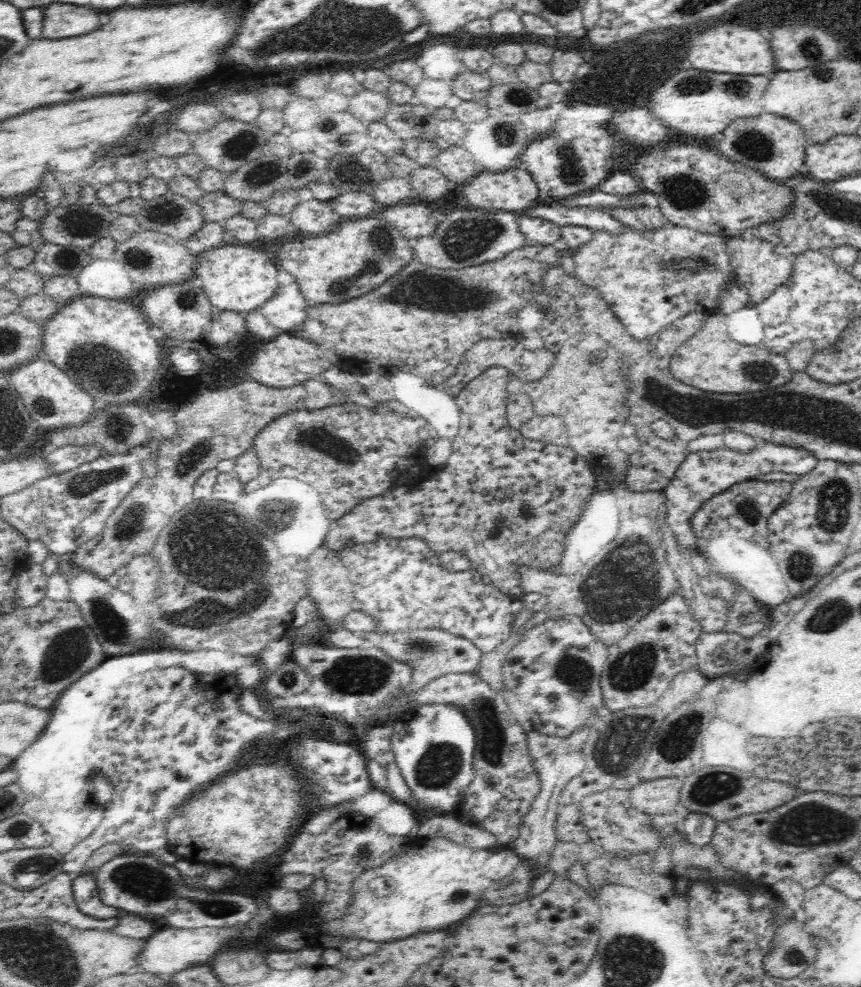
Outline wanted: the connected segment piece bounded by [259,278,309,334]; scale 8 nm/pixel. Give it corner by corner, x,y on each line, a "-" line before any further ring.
284,278
280,290
259,309
267,320
284,334
298,330
307,316
309,304
299,289
299,284

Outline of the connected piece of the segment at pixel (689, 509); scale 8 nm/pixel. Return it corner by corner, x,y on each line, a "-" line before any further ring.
763,440
750,452
734,451
720,447
711,451
687,452
684,462
679,464
673,480
663,490
666,497
666,530
675,535
675,540
682,550
695,553
698,538
692,529
693,514
702,508
706,500
722,494
732,486
746,481
756,481
758,478
779,476
796,478
813,470
813,462
807,459
806,450
796,447
776,444

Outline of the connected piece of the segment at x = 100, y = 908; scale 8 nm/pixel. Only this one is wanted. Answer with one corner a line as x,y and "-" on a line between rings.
77,872
73,875
73,897
77,907
88,916
109,919
117,916
118,910
108,906
99,897
99,887
94,872

